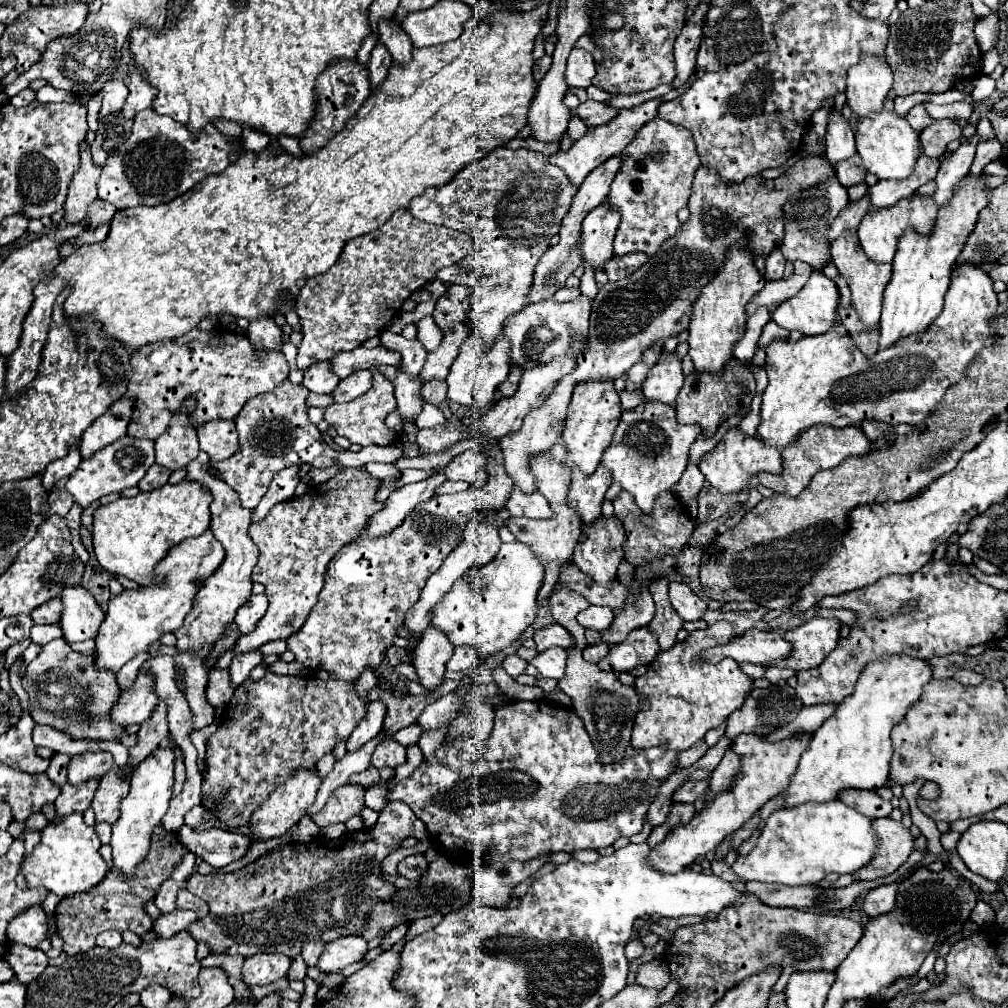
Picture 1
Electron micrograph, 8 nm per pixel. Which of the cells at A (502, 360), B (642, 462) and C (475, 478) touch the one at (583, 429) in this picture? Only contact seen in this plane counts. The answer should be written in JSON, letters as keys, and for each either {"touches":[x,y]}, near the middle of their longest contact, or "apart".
{"A":"apart","B":{"touches":[611,439]},"C":"apart"}

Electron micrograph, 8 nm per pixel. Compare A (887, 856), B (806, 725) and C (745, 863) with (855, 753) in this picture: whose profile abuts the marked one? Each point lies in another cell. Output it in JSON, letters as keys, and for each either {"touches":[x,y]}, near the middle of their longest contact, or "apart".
{"A":"apart","B":{"touches":[824,720]},"C":{"touches":[811,801]}}

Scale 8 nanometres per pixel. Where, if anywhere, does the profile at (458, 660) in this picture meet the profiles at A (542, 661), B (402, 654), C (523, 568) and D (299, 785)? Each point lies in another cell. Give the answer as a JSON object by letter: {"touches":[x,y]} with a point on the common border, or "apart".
{"A":"apart","B":"apart","C":{"touches":[472,649]},"D":"apart"}

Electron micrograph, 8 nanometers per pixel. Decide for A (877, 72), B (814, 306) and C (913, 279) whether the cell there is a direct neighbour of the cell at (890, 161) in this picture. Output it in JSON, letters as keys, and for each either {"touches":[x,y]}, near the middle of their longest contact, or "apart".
{"A":{"touches":[869,115]},"B":"apart","C":"apart"}

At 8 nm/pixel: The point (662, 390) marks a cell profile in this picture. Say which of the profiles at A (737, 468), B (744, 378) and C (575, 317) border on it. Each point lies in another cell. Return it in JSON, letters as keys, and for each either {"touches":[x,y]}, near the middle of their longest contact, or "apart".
{"A":"apart","B":{"touches":[679,391]},"C":"apart"}

